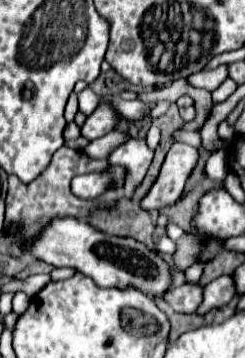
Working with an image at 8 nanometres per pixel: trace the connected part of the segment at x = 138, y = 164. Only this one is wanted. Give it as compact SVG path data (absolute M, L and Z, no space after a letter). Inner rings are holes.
M151 122L145 124L137 138L129 138L129 142L121 144L111 156L109 156L109 162L117 164L117 166L125 166L127 168L127 180L125 180L125 186L123 186L123 194L129 198L135 190L135 186L141 182L141 178L145 176L151 160L153 160L153 150L147 146L145 142L145 136L147 136L147 130L149 130Z

